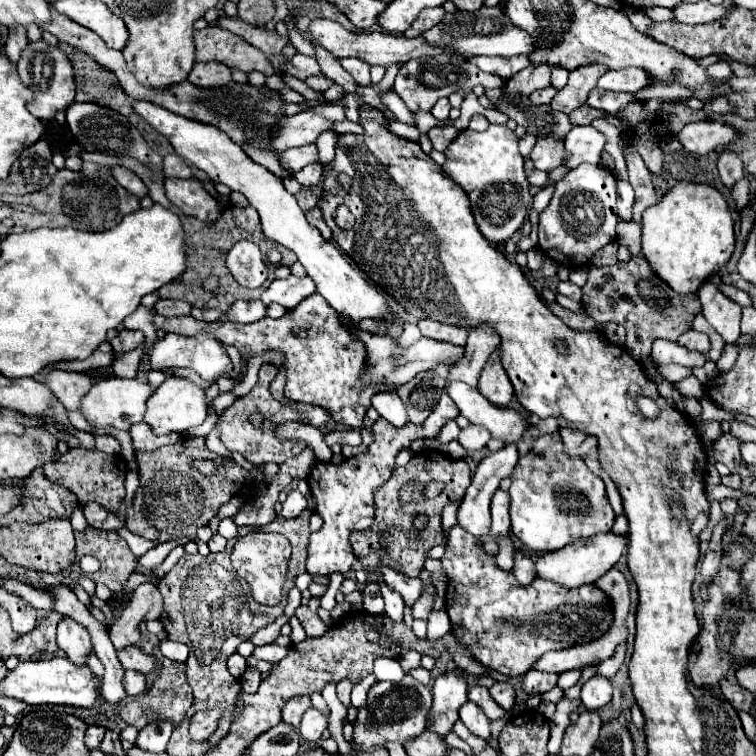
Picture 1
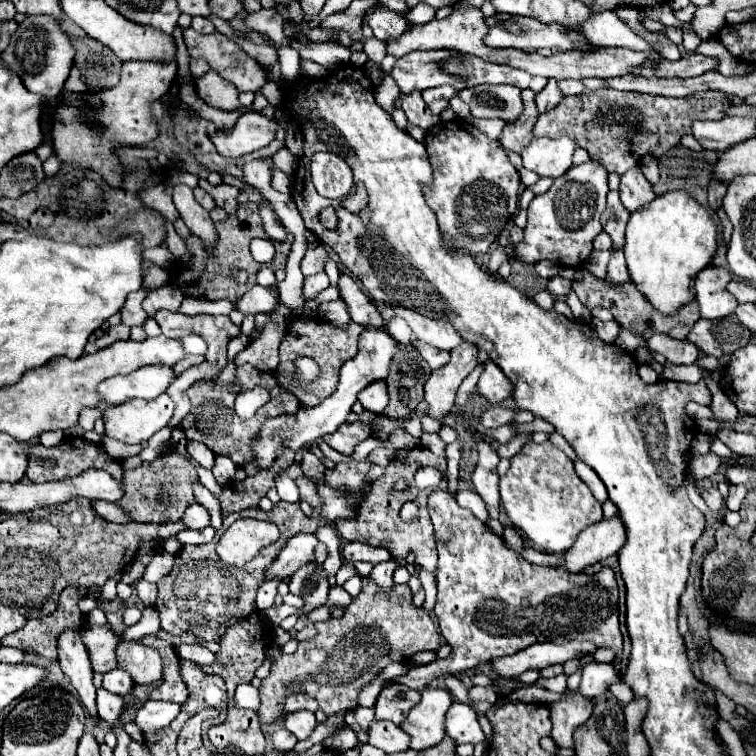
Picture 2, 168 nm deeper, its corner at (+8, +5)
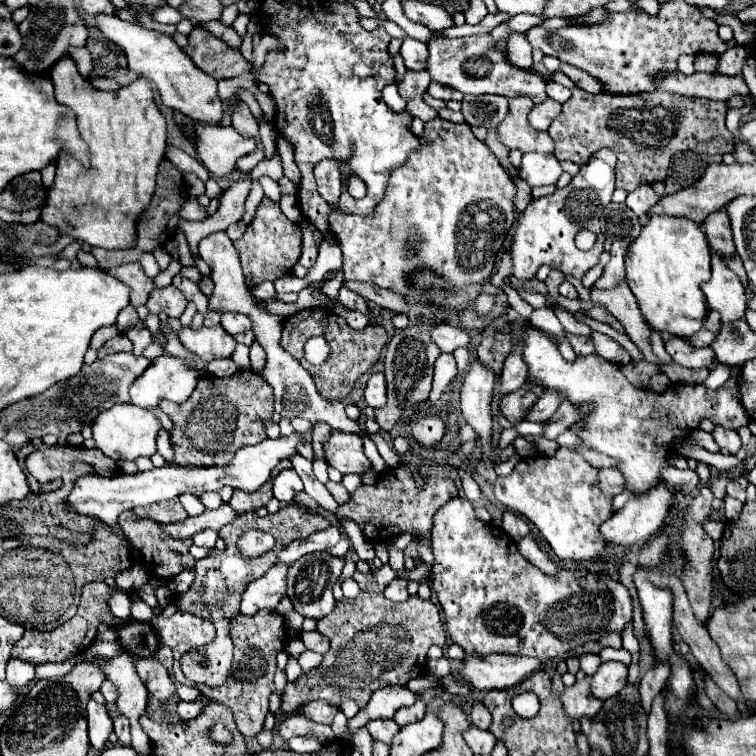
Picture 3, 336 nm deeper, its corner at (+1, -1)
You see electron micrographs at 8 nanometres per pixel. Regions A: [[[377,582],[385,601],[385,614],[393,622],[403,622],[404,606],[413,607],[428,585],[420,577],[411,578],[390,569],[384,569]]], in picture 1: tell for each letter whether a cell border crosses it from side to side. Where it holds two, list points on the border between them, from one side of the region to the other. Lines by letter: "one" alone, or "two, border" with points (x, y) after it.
A: two, border (381, 579), (400, 595), (405, 604)

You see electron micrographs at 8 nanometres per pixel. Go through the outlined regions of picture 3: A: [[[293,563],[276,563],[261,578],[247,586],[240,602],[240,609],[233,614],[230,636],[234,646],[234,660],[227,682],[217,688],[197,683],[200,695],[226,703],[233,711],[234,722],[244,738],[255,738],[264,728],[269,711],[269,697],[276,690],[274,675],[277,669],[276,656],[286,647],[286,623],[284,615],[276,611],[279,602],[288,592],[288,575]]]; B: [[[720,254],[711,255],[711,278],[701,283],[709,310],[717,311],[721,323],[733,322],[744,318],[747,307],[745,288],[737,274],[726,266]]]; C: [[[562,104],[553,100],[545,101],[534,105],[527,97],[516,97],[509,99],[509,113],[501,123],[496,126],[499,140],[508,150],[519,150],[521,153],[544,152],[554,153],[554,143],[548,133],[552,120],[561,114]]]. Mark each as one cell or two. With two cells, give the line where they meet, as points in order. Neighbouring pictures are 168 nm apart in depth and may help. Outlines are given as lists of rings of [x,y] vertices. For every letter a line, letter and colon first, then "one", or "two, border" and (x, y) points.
A: two, border (275, 610), (262, 608), (252, 615), (238, 612)
B: one
C: two, border (534, 105), (528, 113), (528, 121), (534, 127), (547, 131)

